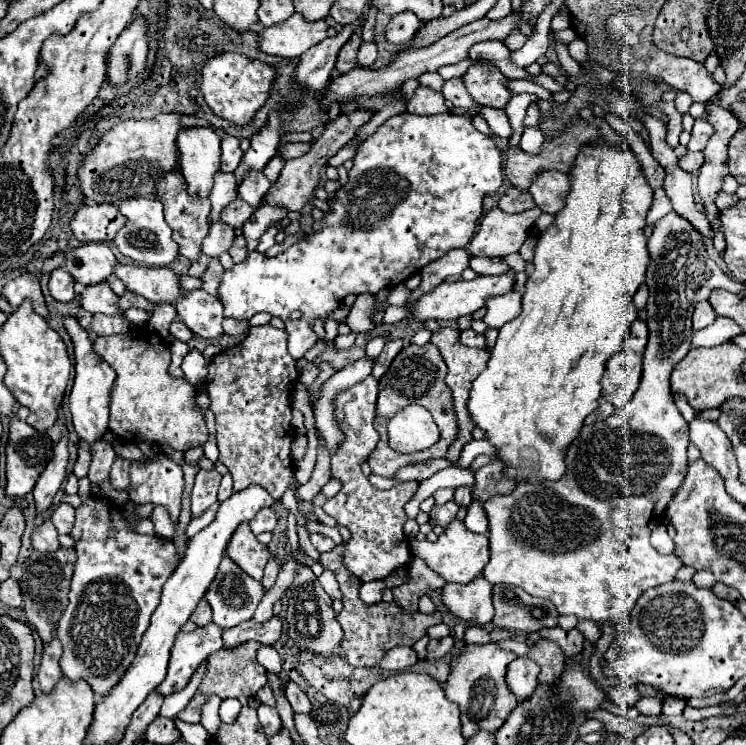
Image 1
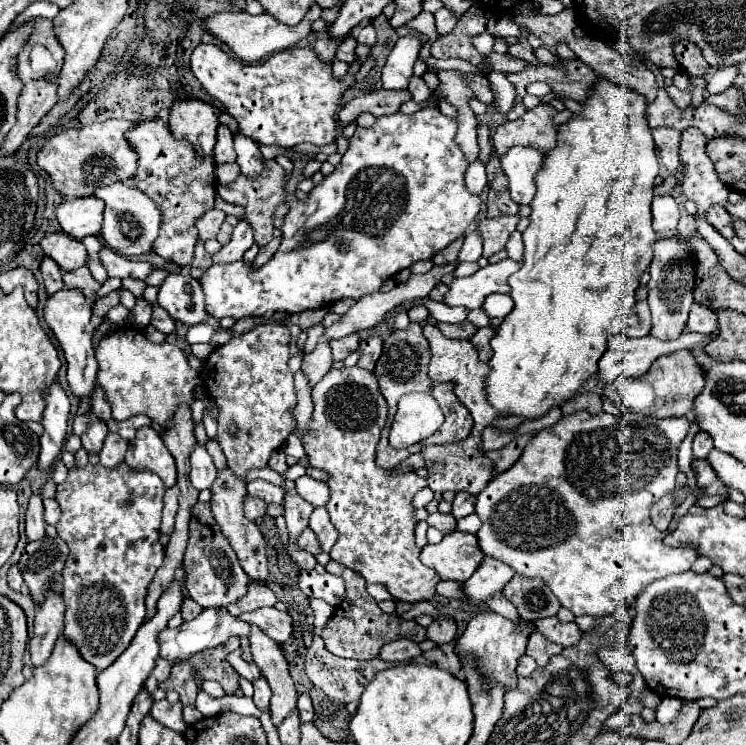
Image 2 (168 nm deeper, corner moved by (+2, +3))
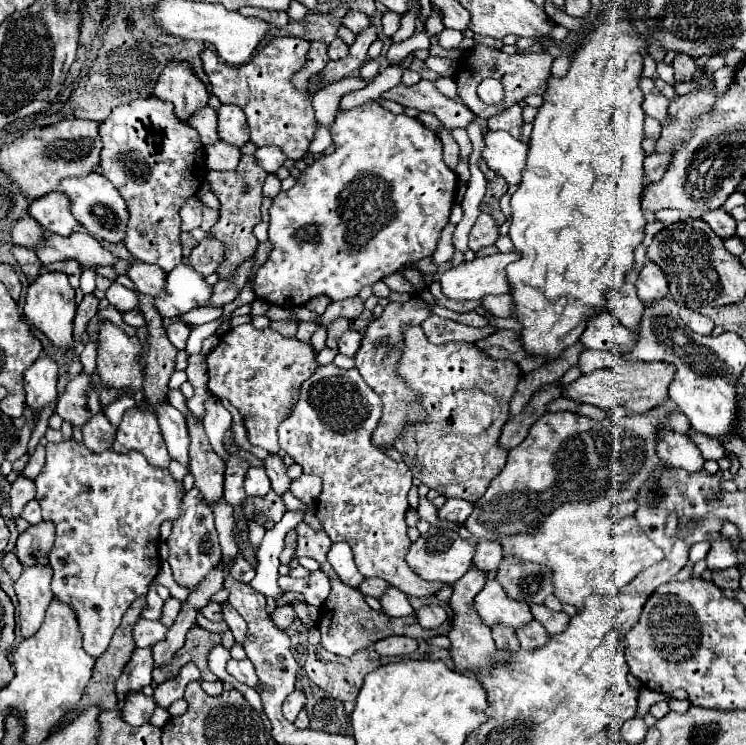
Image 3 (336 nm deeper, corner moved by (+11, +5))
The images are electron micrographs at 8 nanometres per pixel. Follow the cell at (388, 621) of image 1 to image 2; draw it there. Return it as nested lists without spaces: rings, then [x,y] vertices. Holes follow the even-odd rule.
[[[330,560],[326,564],[326,572],[336,574],[336,576],[344,578],[344,582],[346,582],[346,598],[342,600],[340,606],[336,606],[332,620],[322,630],[322,638],[326,642],[326,648],[332,654],[342,656],[342,658],[354,658],[354,660],[372,660],[378,656],[380,648],[386,642],[392,642],[398,638],[408,638],[414,642],[426,640],[426,628],[416,624],[416,620],[404,620],[396,614],[384,614],[378,608],[376,600],[366,592],[364,578],[358,572],[338,564],[336,560]]]

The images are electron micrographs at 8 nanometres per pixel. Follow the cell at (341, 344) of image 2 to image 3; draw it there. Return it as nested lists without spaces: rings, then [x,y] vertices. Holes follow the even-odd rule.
[[[341,318],[341,320],[333,320],[333,324],[329,324],[329,334],[327,334],[327,346],[329,348],[337,348],[337,340],[341,338],[341,334],[349,330],[349,320]]]

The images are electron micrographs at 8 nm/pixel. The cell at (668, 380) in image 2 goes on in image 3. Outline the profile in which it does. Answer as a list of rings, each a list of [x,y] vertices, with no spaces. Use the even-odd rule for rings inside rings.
[[[623,362],[621,366],[601,368],[591,374],[581,376],[579,380],[575,380],[563,388],[563,396],[569,400],[593,404],[603,410],[611,410],[615,406],[627,406],[635,414],[643,414],[667,400],[667,388],[673,380],[673,372],[675,372],[673,366],[663,364],[663,362],[647,362],[647,364]]]

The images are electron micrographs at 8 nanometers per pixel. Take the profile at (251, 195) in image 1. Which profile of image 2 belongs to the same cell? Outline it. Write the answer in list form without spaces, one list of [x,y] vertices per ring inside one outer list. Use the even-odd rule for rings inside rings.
[[[236,134],[234,136],[234,148],[236,148],[236,164],[240,166],[242,174],[246,174],[248,178],[260,178],[262,170],[264,170],[264,158],[260,154],[258,142],[254,142],[252,138],[246,138],[244,134]]]

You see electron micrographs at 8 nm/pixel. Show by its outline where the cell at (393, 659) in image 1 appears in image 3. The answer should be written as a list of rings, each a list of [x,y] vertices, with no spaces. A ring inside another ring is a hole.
[[[389,636],[375,644],[375,650],[381,656],[407,656],[417,650],[417,640],[407,636]]]

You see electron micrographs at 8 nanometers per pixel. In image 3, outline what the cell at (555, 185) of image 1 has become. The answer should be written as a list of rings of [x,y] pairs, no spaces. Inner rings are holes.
[[[485,132],[483,144],[481,156],[487,166],[503,176],[507,184],[519,184],[527,158],[527,144],[509,136],[509,132]]]

